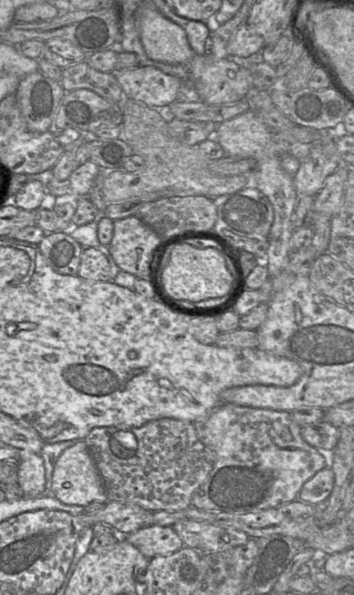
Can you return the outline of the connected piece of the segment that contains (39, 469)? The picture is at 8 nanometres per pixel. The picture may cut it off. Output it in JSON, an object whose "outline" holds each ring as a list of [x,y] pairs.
{"outline":[[[39,454],[18,462],[17,484],[27,498],[36,498],[47,493],[44,460]]]}

